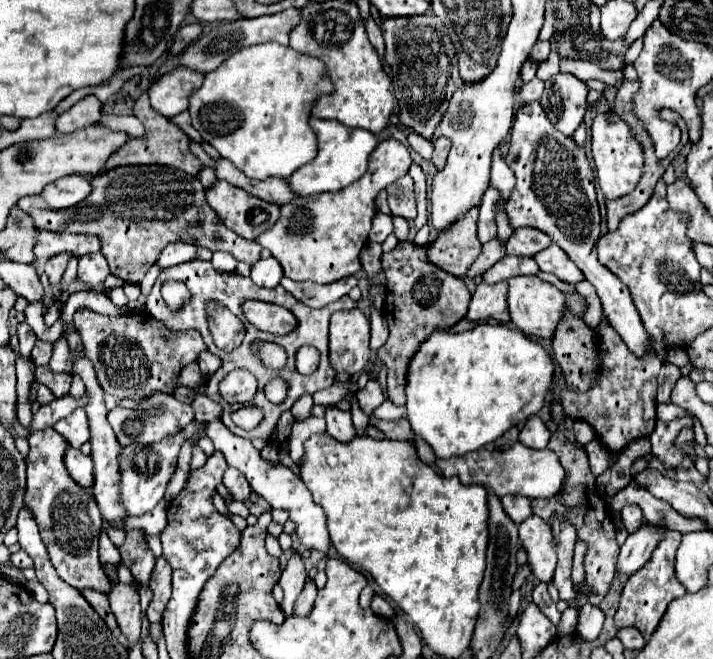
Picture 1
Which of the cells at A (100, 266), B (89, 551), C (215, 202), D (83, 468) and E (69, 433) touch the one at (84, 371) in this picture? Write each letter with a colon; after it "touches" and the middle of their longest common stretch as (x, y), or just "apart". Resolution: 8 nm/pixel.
A: apart
B: touches (96, 503)
C: apart
D: touches (93, 470)
E: touches (87, 423)

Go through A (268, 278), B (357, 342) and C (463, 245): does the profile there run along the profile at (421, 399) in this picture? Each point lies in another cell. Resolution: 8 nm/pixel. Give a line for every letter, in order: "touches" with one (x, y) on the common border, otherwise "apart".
A: apart
B: apart
C: apart

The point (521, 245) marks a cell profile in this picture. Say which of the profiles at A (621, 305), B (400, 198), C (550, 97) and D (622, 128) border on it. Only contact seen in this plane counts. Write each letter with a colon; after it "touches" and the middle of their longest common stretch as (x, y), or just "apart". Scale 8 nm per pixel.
A: touches (537, 229)
B: apart
C: apart
D: apart

